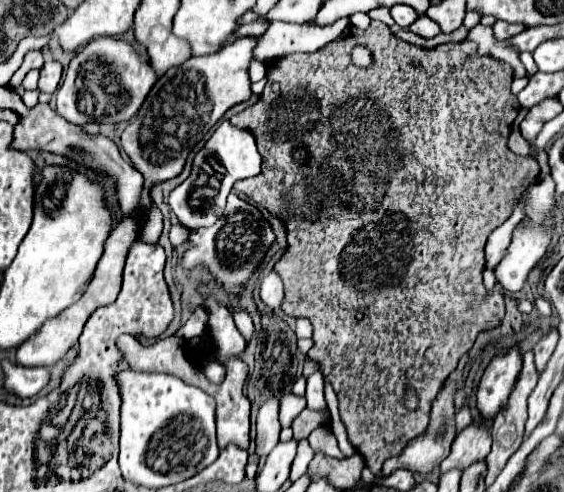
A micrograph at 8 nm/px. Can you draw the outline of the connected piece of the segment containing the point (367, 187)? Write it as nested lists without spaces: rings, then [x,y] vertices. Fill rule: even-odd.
[[[371,21],[369,29],[365,31],[357,27],[347,27],[335,41],[331,41],[331,45],[319,51],[313,51],[313,53],[291,53],[287,57],[271,59],[267,61],[267,67],[269,67],[269,75],[267,75],[267,83],[265,83],[265,89],[259,101],[251,105],[249,109],[245,109],[243,113],[229,119],[231,125],[253,133],[257,141],[257,149],[263,157],[261,173],[257,177],[237,181],[235,189],[241,195],[245,195],[249,201],[253,201],[255,205],[265,207],[273,217],[281,219],[287,227],[287,249],[275,263],[275,271],[279,273],[283,281],[283,289],[285,289],[281,309],[283,313],[291,317],[307,317],[313,323],[313,347],[309,349],[307,357],[319,361],[323,375],[329,379],[333,391],[337,393],[339,415],[347,429],[349,441],[361,453],[361,457],[371,472],[377,474],[381,471],[385,459],[399,455],[411,439],[425,433],[427,423],[429,423],[429,409],[431,409],[431,403],[437,391],[443,387],[445,379],[455,371],[461,355],[469,353],[477,335],[481,331],[497,327],[503,321],[503,315],[505,315],[503,293],[499,289],[487,291],[481,283],[481,271],[485,267],[483,247],[485,247],[487,235],[511,217],[519,195],[537,177],[539,163],[533,157],[519,157],[507,149],[507,137],[511,133],[511,123],[515,121],[519,113],[519,101],[511,93],[513,69],[511,65],[495,61],[491,57],[479,57],[475,41],[439,45],[435,47],[433,57],[429,57],[427,49],[409,45],[397,39],[385,23]],[[357,45],[363,45],[369,51],[373,51],[373,63],[367,69],[347,63],[347,51],[353,51],[353,47]],[[415,59],[421,61],[421,67],[411,65]],[[367,79],[373,87],[367,89],[363,95],[361,91],[357,91],[355,95],[353,89],[359,87],[359,83],[363,83],[363,89],[365,89]],[[297,143],[309,145],[311,157],[307,165],[297,165],[291,157],[291,151],[297,147]],[[407,385],[413,385],[419,393],[417,411],[409,411],[403,407],[403,389]]]

